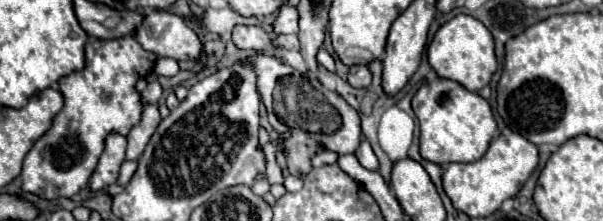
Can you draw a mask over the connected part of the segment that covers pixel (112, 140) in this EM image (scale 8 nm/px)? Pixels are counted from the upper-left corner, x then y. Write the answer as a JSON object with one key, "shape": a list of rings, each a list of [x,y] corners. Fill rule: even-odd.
{"shape":[[[119,134],[107,136],[105,152],[101,154],[99,164],[89,180],[91,192],[101,192],[101,190],[105,190],[105,186],[115,184],[117,174],[119,174],[119,166],[125,160],[125,148],[127,148],[127,140],[123,136],[119,136]]]}

